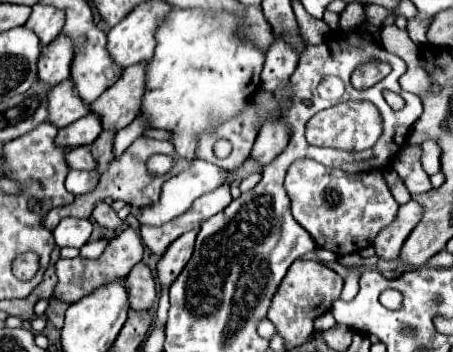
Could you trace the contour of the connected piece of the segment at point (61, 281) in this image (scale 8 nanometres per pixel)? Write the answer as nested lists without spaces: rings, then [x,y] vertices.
[[[126,228],[124,232],[120,232],[116,238],[112,238],[112,242],[106,246],[106,250],[102,252],[100,258],[96,260],[84,260],[84,258],[72,258],[72,260],[58,260],[56,262],[56,276],[58,276],[58,286],[54,290],[54,296],[66,302],[76,302],[82,296],[90,294],[92,290],[96,290],[98,286],[106,284],[108,280],[114,278],[122,278],[130,272],[130,268],[134,264],[138,264],[142,260],[142,240],[140,234],[132,228]]]

